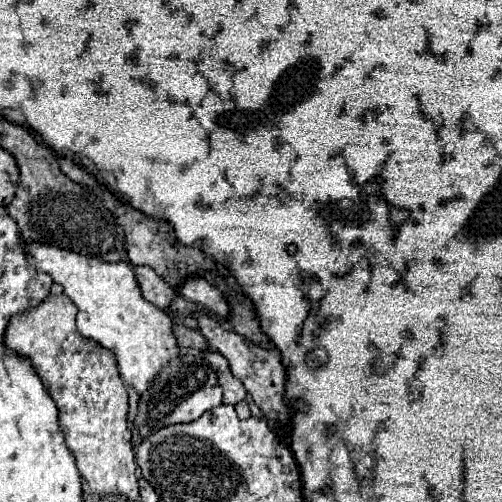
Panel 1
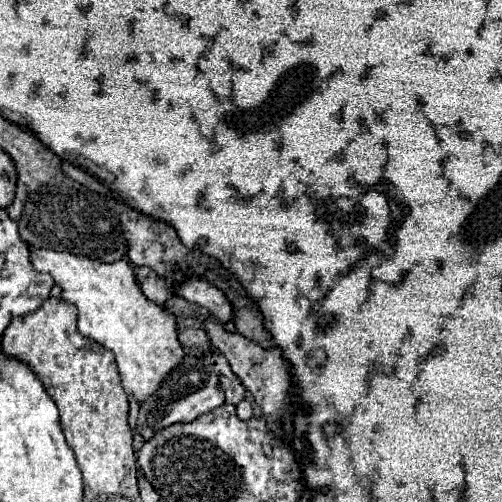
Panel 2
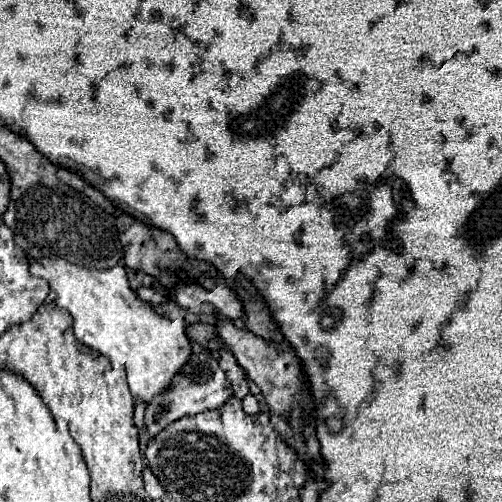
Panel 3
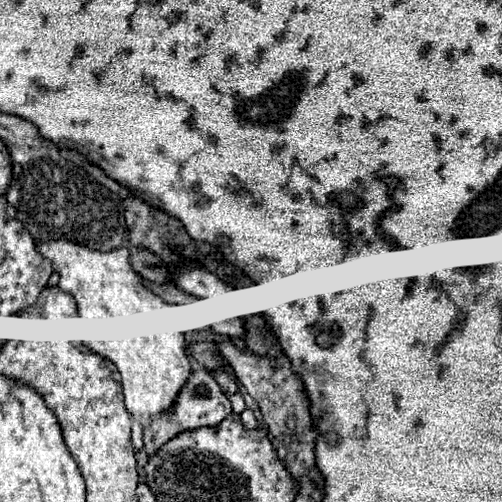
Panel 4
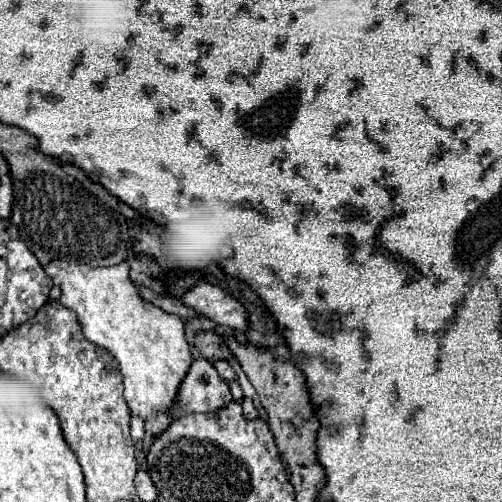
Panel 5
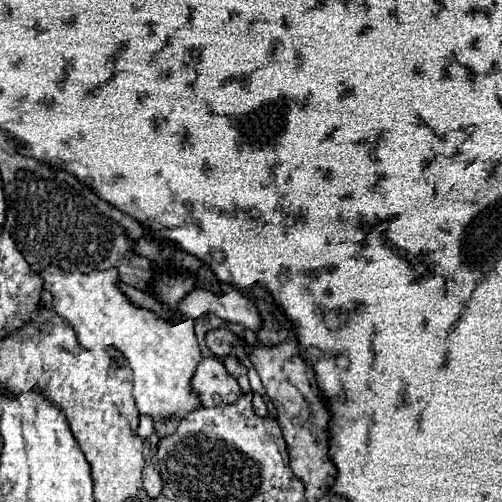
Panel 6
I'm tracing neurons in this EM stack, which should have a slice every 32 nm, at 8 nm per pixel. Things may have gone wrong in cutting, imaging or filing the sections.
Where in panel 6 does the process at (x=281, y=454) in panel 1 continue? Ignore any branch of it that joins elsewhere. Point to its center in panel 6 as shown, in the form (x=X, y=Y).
(x=224, y=460)

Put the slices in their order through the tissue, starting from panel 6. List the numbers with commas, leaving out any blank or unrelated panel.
6, 5, 4, 3, 2, 1

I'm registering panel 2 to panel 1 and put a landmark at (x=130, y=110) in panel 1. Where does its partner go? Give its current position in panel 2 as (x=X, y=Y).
(x=130, y=110)

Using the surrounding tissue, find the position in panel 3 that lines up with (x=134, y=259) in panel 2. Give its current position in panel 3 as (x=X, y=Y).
(x=129, y=264)

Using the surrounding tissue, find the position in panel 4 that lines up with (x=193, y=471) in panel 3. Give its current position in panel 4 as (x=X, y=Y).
(x=190, y=489)

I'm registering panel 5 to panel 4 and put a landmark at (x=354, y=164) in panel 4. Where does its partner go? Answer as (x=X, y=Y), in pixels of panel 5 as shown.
(x=355, y=172)

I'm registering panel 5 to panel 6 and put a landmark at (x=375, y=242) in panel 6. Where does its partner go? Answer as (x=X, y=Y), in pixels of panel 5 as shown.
(x=367, y=247)

